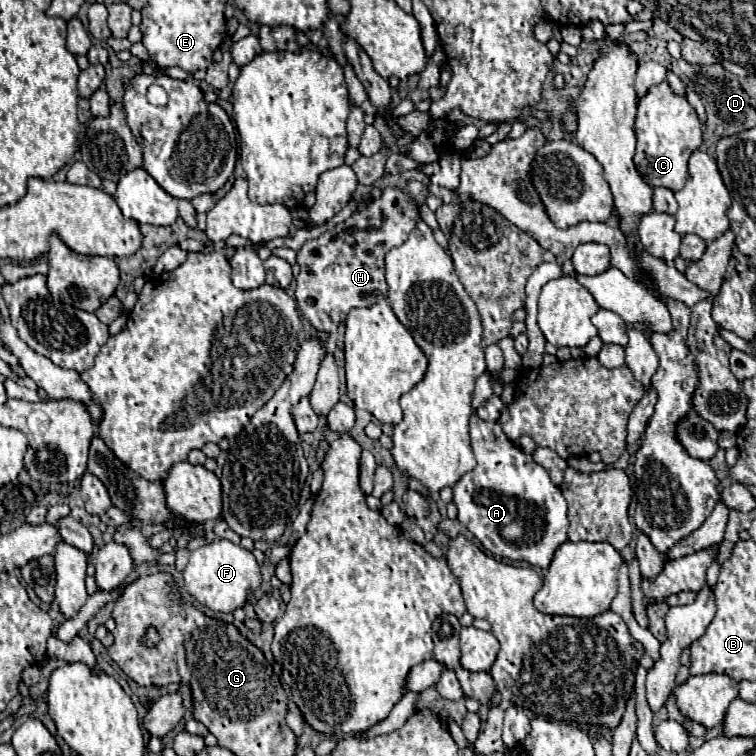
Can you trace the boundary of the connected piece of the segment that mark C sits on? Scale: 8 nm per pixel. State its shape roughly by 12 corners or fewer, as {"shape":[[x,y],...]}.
{"shape":[[668,82],[638,100],[634,164],[678,192],[702,124]]}

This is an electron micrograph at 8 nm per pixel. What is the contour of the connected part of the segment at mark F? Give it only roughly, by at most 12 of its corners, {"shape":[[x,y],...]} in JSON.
{"shape":[[214,540],[190,554],[188,594],[234,612],[260,586],[252,552]]}

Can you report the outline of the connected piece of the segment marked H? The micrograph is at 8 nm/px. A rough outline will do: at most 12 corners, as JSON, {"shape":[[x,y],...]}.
{"shape":[[400,188],[308,240],[296,300],[324,334],[388,292],[384,256],[416,226]]}

